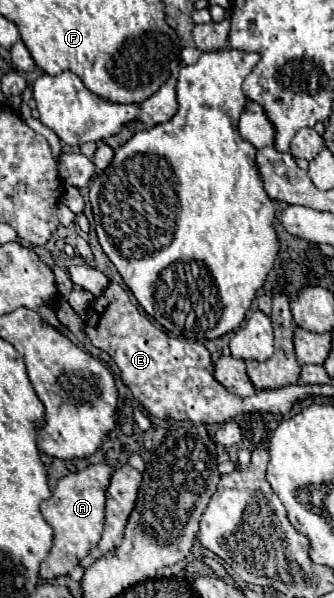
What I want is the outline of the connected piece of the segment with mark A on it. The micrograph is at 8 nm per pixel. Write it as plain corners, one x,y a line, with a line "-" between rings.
100,462
92,464
82,472
64,476
52,492
52,498
44,500
40,510
46,522
54,528
54,546
48,558
40,566
40,576
44,580
54,580
58,576
68,576
70,570
88,556
92,546
100,542
104,530
104,504
106,504
106,488
114,468

